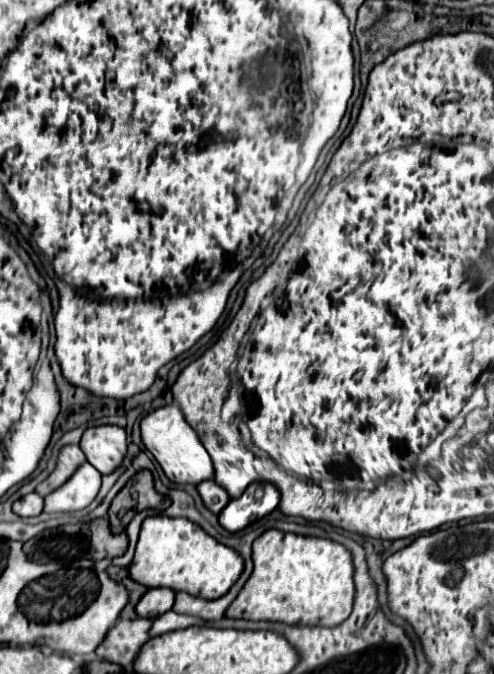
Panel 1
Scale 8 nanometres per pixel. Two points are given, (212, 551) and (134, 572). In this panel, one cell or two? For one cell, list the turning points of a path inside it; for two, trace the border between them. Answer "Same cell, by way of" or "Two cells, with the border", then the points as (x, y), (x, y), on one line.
Same cell, by way of (173, 566)

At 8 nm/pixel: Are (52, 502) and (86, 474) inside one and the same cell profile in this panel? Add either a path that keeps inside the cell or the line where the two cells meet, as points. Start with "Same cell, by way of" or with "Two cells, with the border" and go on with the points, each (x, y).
Same cell, by way of (72, 486)

